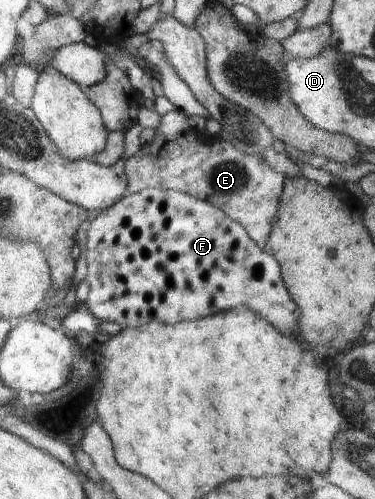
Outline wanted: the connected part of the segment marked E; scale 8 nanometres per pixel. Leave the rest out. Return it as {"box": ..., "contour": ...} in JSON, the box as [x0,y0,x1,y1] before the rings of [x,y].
{"box":[124,109,286,249],"contour":[[[175,109],[163,114],[153,140],[143,144],[124,165],[129,193],[161,188],[211,202],[227,217],[242,225],[251,241],[264,249],[286,177],[273,171],[261,154],[244,154],[225,140],[207,137],[204,132],[189,125],[189,116],[184,111]]]}

